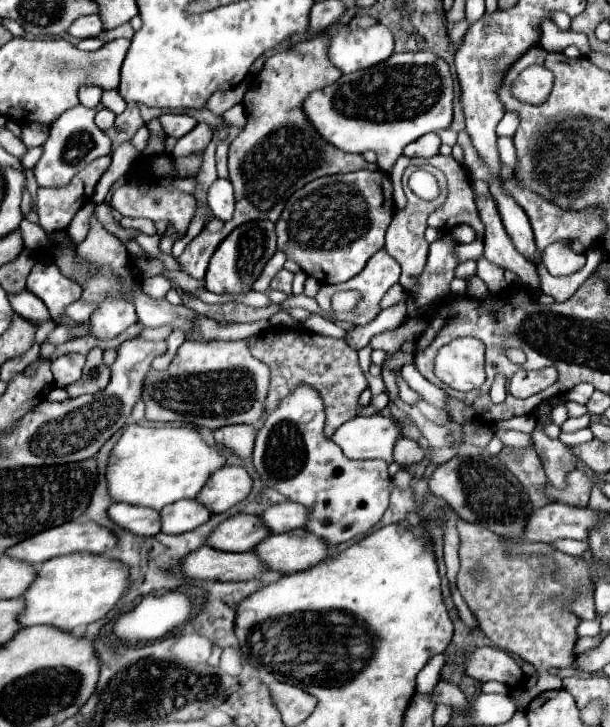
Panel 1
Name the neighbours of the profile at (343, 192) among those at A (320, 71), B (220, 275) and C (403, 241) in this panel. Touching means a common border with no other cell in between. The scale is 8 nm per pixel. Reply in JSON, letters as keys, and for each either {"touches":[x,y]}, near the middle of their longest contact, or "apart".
{"A":{"touches":[318,178]},"B":{"touches":[276,236]},"C":{"touches":[388,227]}}

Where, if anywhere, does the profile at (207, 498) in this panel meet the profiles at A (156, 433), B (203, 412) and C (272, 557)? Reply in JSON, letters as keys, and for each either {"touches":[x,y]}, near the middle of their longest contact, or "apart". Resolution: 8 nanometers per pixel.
{"A":{"touches":[208,479]},"B":"apart","C":"apart"}

